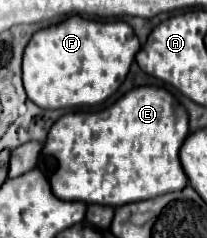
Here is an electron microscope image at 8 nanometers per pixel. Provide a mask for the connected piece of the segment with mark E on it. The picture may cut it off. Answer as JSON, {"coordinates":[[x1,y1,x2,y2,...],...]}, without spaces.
{"coordinates":[[135,87,111,107,97,113,67,113,49,131,49,137,39,155,37,167,45,173,53,193,65,201,83,201,119,207,133,201,153,199,169,191,181,191,187,185,187,175,179,163,179,149,189,133,185,107,163,87]]}

